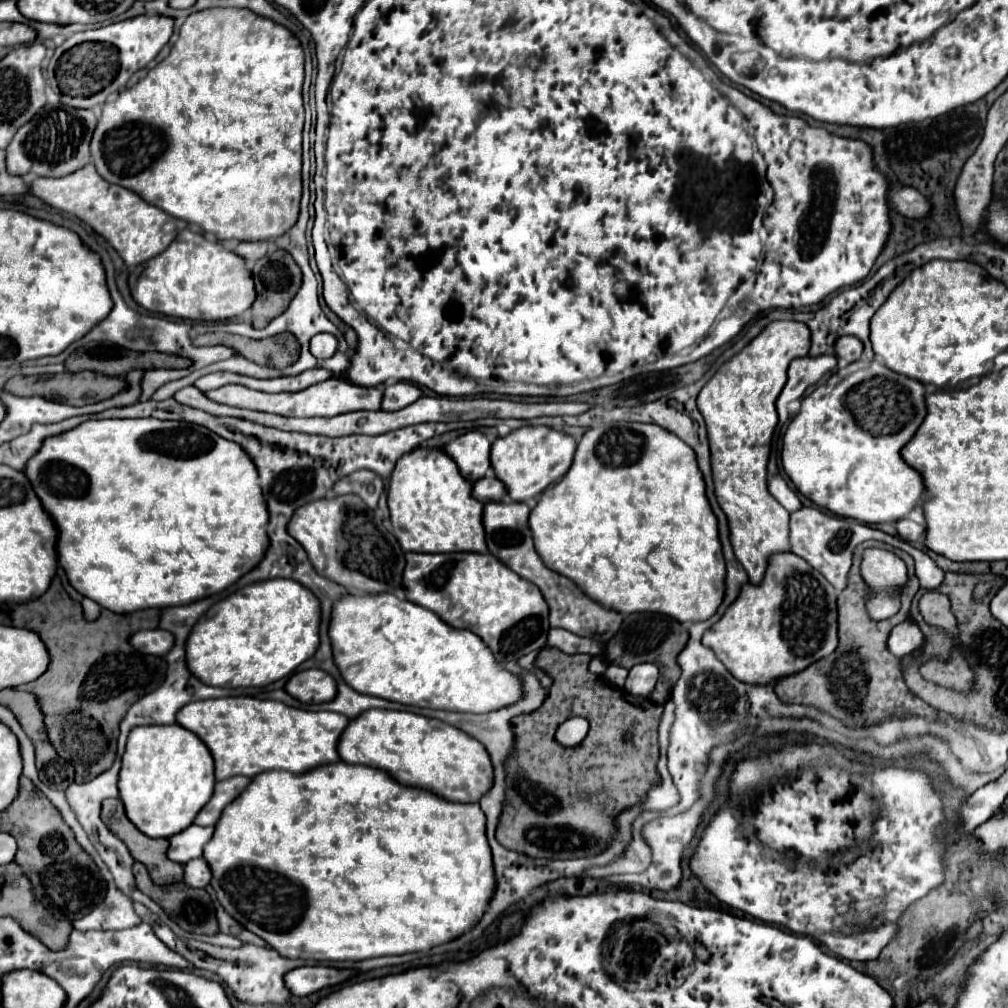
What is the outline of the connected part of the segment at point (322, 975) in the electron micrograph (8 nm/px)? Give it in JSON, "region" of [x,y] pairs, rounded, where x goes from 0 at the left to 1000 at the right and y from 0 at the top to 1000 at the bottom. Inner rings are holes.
{"region":[[[296,959],[284,965],[282,973],[284,979],[294,987],[294,989],[304,989],[313,983],[319,983],[323,979],[337,977],[345,971],[349,971],[355,963],[353,961],[333,961],[333,959]]]}

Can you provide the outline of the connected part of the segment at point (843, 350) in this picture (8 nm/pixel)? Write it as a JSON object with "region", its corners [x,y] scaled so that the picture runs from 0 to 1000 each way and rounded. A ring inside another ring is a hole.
{"region":[[[833,334],[827,342],[827,352],[839,356],[841,360],[847,360],[855,352],[855,340],[849,334]]]}

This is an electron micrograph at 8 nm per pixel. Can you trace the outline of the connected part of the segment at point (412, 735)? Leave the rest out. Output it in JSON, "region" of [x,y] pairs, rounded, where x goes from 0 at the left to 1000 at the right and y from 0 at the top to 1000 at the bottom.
{"region":[[[367,703],[349,713],[335,735],[337,753],[383,765],[391,775],[423,783],[448,797],[474,797],[490,779],[486,747],[464,727],[405,705]]]}

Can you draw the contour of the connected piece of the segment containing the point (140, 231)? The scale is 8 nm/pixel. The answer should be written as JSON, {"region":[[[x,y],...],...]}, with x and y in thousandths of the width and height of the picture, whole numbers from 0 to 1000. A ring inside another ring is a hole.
{"region":[[[91,162],[65,176],[38,176],[32,182],[32,191],[44,197],[48,203],[73,211],[75,215],[85,219],[93,229],[109,239],[109,243],[119,251],[127,265],[137,265],[147,257],[159,253],[177,235],[177,231],[185,227],[183,219],[173,217],[161,207],[145,201],[137,191],[101,178]]]}

